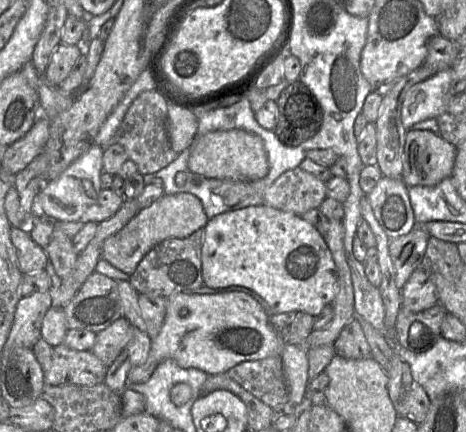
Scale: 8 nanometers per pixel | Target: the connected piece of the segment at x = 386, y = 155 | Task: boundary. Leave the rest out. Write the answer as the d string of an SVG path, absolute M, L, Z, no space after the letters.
M422 64L400 79L389 93L383 96L380 114L375 122L377 141L377 166L383 176L398 179L401 178L403 151L407 130L401 122L401 105L405 95L415 84L433 76L433 70Z

